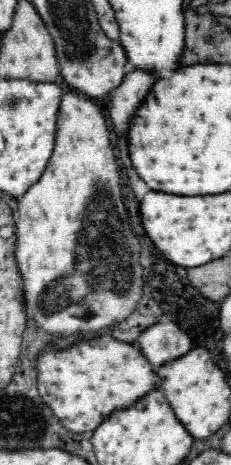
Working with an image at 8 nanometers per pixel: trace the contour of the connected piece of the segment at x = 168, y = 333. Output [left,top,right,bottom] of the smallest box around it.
[138,323,192,367]

